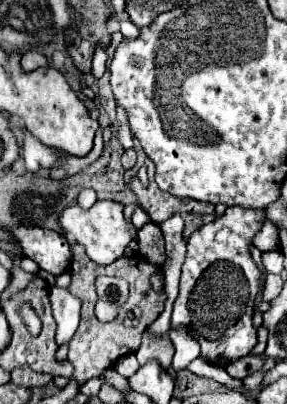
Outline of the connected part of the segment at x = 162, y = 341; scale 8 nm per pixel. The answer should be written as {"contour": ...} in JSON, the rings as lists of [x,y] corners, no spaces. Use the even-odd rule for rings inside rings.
{"contour":[[[144,330],[140,350],[136,352],[140,364],[148,360],[158,360],[164,368],[168,368],[172,364],[172,356],[174,356],[174,346],[168,336],[152,336],[148,330]]]}

